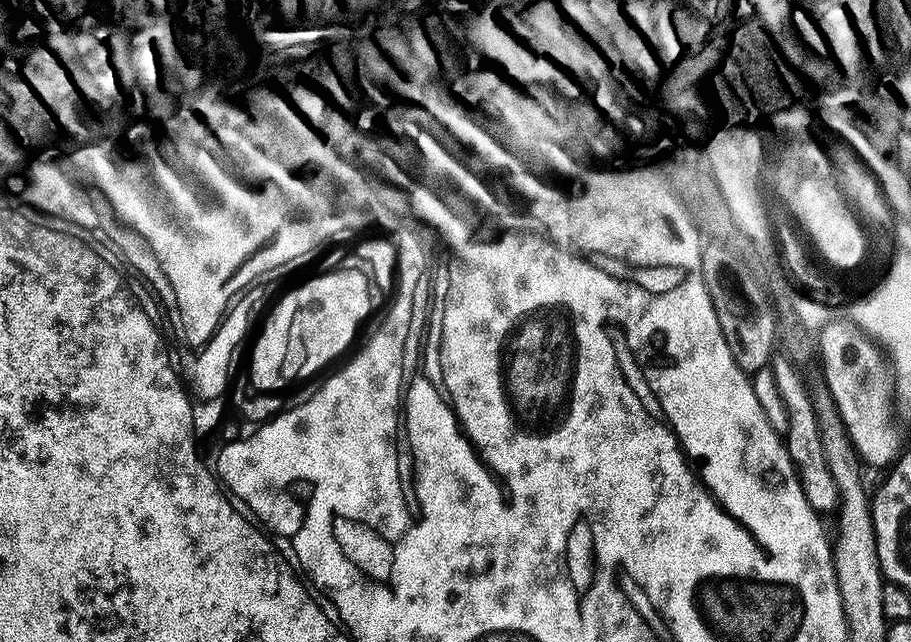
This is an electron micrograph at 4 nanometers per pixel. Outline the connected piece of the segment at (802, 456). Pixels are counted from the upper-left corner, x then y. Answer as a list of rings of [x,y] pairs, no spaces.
[[[792,372],[783,373],[783,382],[785,396],[790,404],[790,430],[786,443],[796,472],[800,475],[800,485],[814,511],[821,514],[835,513],[840,507],[840,495],[836,489],[834,474],[830,474],[830,466],[826,462],[826,450],[822,450],[822,434],[816,411],[806,395],[806,390],[802,390],[802,382],[798,382]]]

